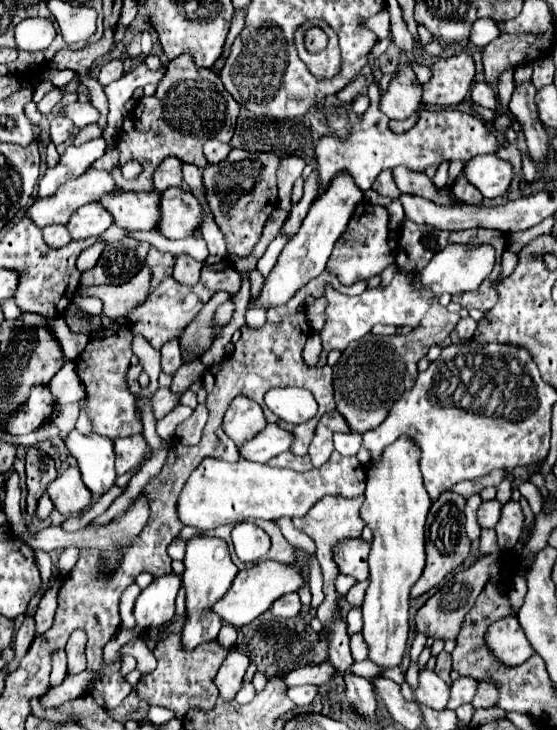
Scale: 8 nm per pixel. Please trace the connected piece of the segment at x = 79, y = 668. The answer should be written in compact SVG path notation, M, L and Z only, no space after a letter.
M75 630L65 646L67 652L67 664L69 664L69 674L79 674L87 668L85 664L85 630Z

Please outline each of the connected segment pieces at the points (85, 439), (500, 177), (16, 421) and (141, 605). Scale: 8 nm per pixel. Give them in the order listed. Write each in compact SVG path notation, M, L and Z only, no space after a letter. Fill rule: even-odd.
M73 430L65 440L71 456L77 460L83 482L93 494L105 494L109 488L115 486L115 454L113 454L113 440L99 436L99 434L79 434Z
M485 154L485 156L473 156L463 166L463 176L485 196L485 198L497 198L503 196L511 184L511 164L501 160L499 156Z
M47 386L31 388L31 398L25 406L19 408L17 416L7 424L5 432L9 434L29 434L51 420L55 410L53 396Z
M169 572L165 576L157 576L145 590L141 590L135 600L133 616L135 626L145 630L153 626L163 626L175 614L175 596L181 588L181 576Z

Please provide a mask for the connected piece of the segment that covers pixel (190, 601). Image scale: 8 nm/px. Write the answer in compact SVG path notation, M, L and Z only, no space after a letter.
M193 536L187 540L185 550L185 572L183 572L183 586L187 590L187 620L183 626L183 646L187 650L193 650L195 646L209 642L217 638L217 632L221 630L221 618L211 610L211 606L225 596L229 586L233 584L233 576L239 572L239 568L231 562L227 542L217 536Z

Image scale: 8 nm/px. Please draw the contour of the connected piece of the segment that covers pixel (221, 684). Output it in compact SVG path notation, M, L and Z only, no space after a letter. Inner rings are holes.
M231 650L221 664L217 676L215 676L215 686L219 690L219 698L225 702L233 702L235 694L243 686L243 676L249 666L249 658L237 650Z

